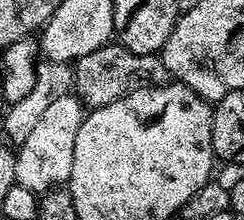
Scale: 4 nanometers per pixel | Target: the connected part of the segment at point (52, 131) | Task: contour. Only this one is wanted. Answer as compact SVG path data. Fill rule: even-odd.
M73 94L55 98L55 102L47 106L39 122L35 122L35 130L27 134L27 142L19 145L19 182L27 186L27 190L44 194L68 181L75 162L75 134L86 115L80 99Z

